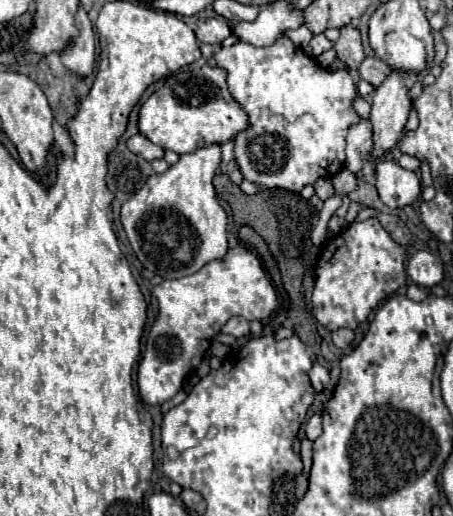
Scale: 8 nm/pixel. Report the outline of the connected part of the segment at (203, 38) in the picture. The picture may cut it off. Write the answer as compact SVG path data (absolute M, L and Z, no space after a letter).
M203 17L197 21L197 29L195 35L201 43L223 43L223 39L227 39L231 35L229 23L221 17Z

